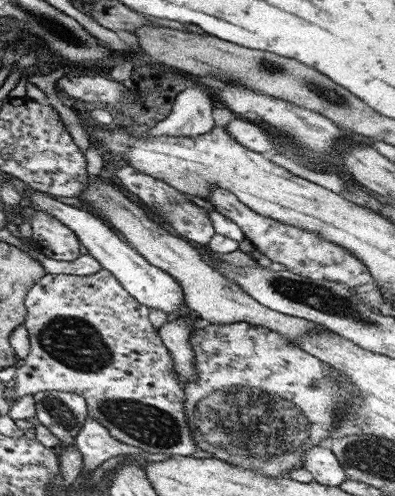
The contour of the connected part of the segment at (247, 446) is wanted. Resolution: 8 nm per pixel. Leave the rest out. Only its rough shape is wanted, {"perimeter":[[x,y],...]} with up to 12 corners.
{"perimeter":[[244,321],[190,334],[197,448],[287,478],[348,378]]}

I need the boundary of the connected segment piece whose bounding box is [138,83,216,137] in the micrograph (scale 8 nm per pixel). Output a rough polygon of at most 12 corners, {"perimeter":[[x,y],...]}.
{"perimeter":[[196,83],[172,112],[138,135],[196,137],[214,128],[216,104]]}

